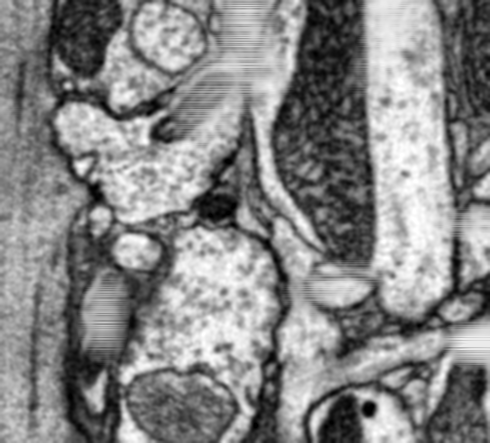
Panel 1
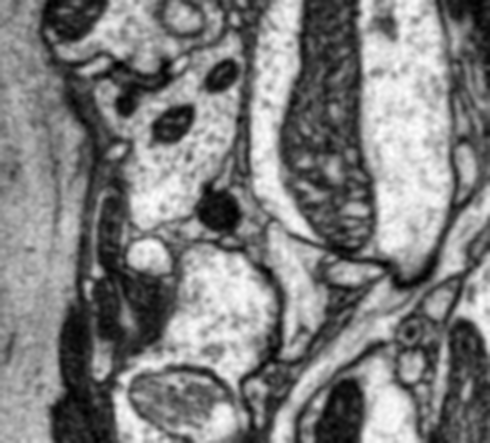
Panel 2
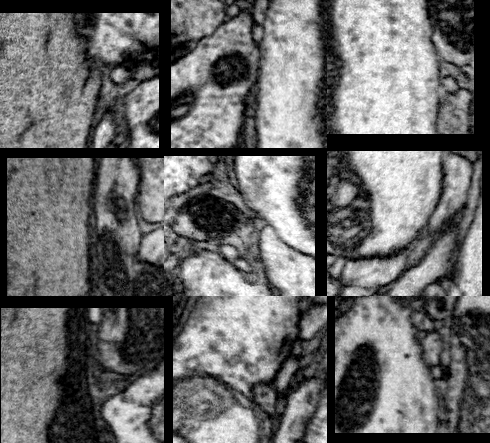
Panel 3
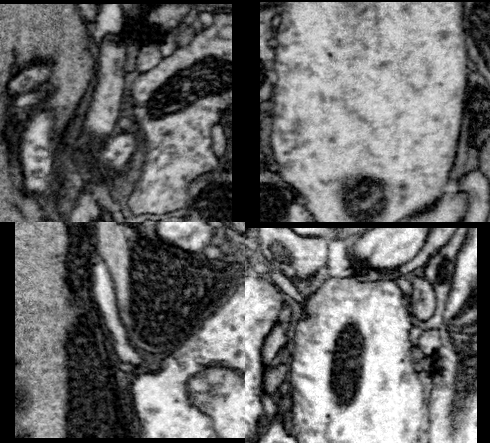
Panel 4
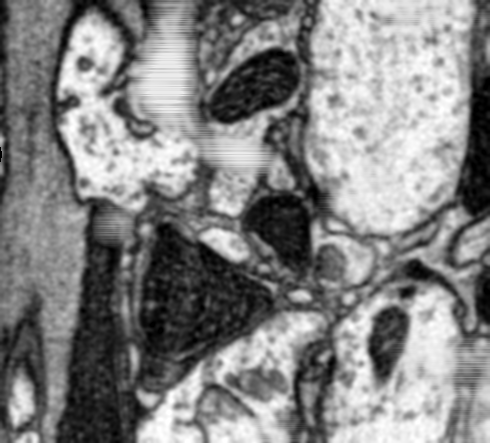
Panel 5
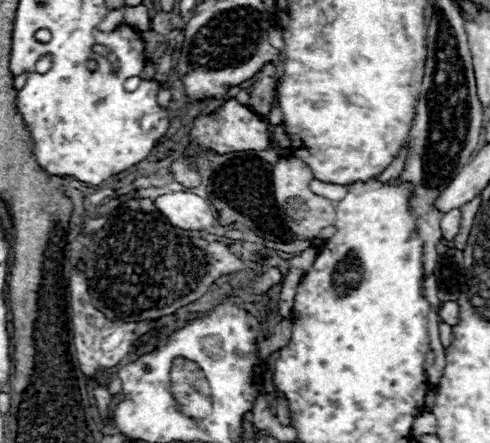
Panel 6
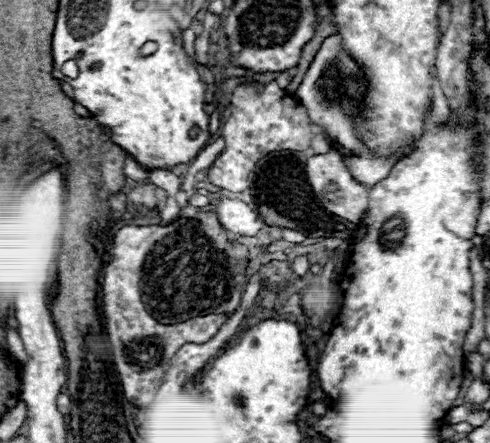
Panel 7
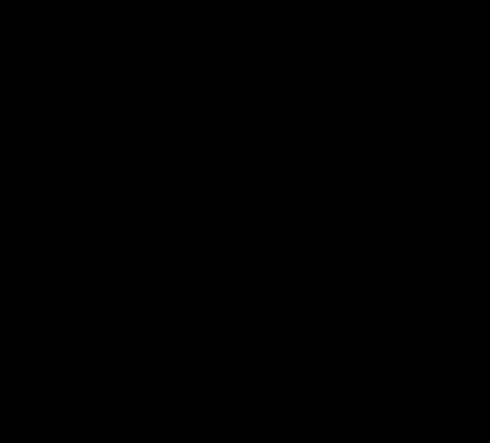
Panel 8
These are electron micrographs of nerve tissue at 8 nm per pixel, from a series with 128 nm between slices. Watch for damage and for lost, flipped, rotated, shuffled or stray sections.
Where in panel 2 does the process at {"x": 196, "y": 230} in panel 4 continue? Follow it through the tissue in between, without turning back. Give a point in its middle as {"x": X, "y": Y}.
{"x": 151, "y": 256}

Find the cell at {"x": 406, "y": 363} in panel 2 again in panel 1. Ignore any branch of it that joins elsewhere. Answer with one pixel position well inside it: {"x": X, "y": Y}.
{"x": 395, "y": 381}

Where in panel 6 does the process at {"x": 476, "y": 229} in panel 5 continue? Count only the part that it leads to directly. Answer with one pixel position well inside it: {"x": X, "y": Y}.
{"x": 473, "y": 179}

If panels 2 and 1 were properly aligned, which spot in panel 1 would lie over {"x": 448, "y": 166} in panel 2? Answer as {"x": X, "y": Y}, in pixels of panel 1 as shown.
{"x": 445, "y": 164}

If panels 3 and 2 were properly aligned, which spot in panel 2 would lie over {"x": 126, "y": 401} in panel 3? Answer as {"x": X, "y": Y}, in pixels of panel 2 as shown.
{"x": 125, "y": 378}

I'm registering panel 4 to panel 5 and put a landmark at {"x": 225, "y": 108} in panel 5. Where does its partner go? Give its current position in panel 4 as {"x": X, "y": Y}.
{"x": 170, "y": 98}

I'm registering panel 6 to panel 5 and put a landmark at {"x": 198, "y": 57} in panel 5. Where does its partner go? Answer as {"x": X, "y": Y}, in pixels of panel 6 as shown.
{"x": 157, "y": 20}

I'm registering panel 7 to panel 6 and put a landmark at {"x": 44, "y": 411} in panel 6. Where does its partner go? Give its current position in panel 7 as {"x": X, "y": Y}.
{"x": 97, "y": 416}

